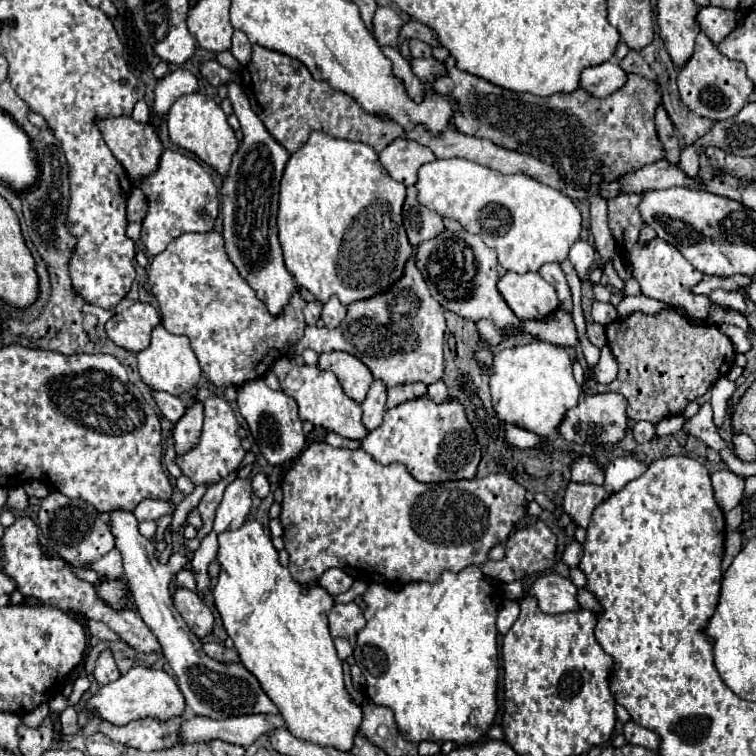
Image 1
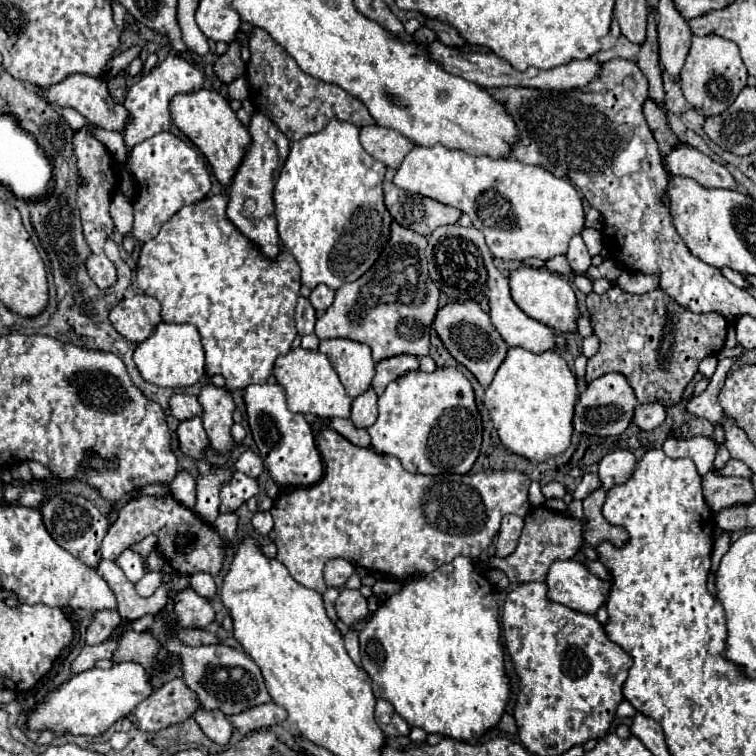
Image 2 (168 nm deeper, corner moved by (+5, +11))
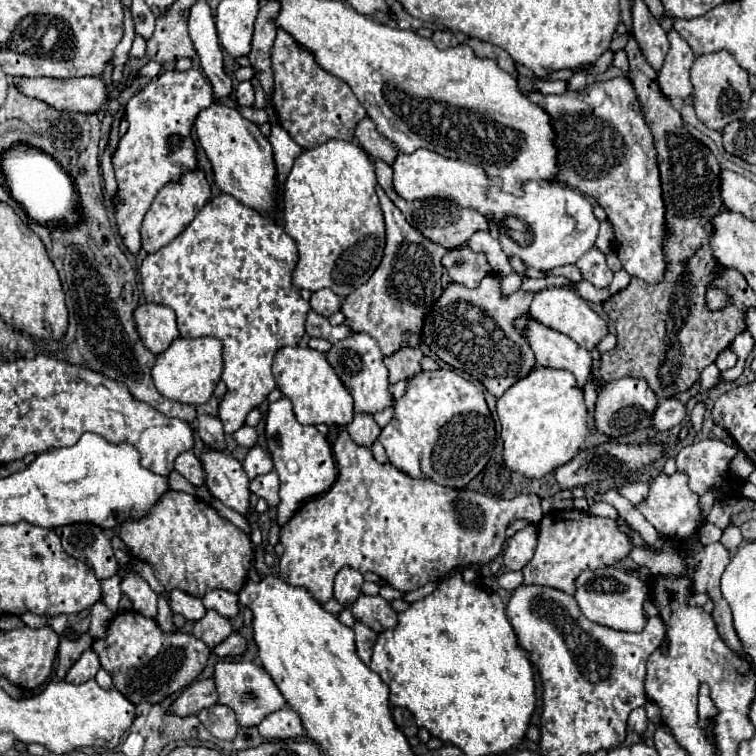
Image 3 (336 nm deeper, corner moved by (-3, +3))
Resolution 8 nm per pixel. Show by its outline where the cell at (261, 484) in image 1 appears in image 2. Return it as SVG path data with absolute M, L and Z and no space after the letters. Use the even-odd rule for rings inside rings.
M247 450L241 454L241 458L235 462L235 468L251 478L259 478L263 474L263 460L253 452L253 450Z

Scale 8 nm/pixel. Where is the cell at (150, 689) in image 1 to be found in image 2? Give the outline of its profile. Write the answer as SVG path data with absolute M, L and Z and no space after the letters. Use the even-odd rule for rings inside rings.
M119 662L109 670L91 668L81 674L75 674L67 684L47 694L41 704L35 704L35 712L29 718L31 730L53 730L53 732L71 732L75 736L89 734L99 736L117 720L123 720L131 710L153 694L151 676L137 662Z

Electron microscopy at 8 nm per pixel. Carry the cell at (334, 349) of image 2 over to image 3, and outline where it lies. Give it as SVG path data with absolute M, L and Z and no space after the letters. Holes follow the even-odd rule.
M351 334L349 338L335 342L325 356L327 356L327 362L333 366L333 370L337 372L337 376L341 378L343 386L353 396L355 412L375 414L395 404L389 392L389 378L387 378L387 368L383 364L383 354L375 338L367 334Z

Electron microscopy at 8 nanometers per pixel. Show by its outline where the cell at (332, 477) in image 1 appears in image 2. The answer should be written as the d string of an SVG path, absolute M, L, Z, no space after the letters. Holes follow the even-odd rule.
M325 428L317 436L317 450L323 458L325 472L315 484L293 486L279 494L273 502L271 516L275 520L277 560L283 562L289 574L305 588L325 592L323 566L331 558L345 558L347 562L371 572L389 574L405 580L417 574L427 574L455 556L479 558L499 532L505 514L525 516L529 512L529 478L515 470L485 470L477 474L441 474L423 476L407 472L393 456L383 456L371 448L353 446L335 430Z

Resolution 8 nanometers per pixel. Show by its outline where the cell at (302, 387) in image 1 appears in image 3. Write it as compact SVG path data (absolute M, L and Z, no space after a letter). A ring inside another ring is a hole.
M283 346L273 358L273 376L285 398L291 400L293 412L301 424L337 424L347 426L353 420L353 400L341 384L335 370L329 366L325 354L313 348Z

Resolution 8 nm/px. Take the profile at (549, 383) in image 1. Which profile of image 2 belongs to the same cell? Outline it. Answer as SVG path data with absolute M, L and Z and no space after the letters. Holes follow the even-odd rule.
M509 348L505 360L485 390L485 408L499 432L501 444L533 462L545 462L567 450L573 434L573 406L577 402L577 380L559 350L541 354L525 348Z

